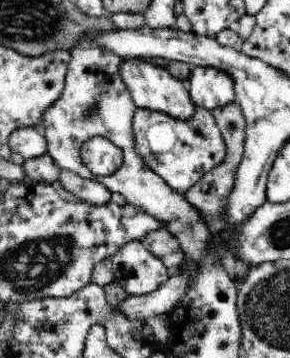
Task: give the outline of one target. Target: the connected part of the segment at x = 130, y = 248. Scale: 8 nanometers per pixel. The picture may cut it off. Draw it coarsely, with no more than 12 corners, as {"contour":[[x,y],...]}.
{"contour":[[134,240],[112,256],[114,283],[153,293],[171,271]]}

